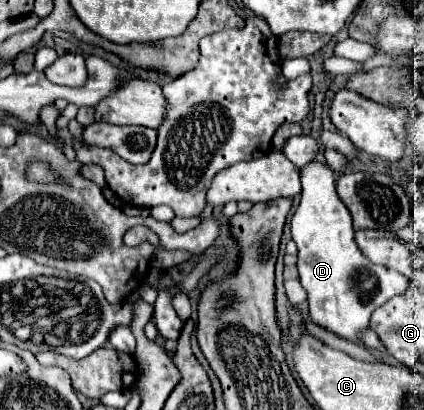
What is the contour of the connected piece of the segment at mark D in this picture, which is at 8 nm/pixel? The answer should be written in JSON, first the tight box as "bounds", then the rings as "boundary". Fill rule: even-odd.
{"bounds":[292,161,408,345],"boundary":[[[310,161],[310,165],[300,169],[302,199],[292,217],[292,239],[298,245],[298,273],[302,287],[308,291],[310,319],[318,327],[332,331],[334,335],[364,345],[360,335],[368,329],[370,315],[376,307],[394,295],[400,295],[408,287],[408,277],[400,271],[372,265],[354,243],[352,217],[344,201],[336,193],[336,175],[330,165],[320,161]],[[370,269],[376,277],[374,291],[362,291],[358,271]]]}

